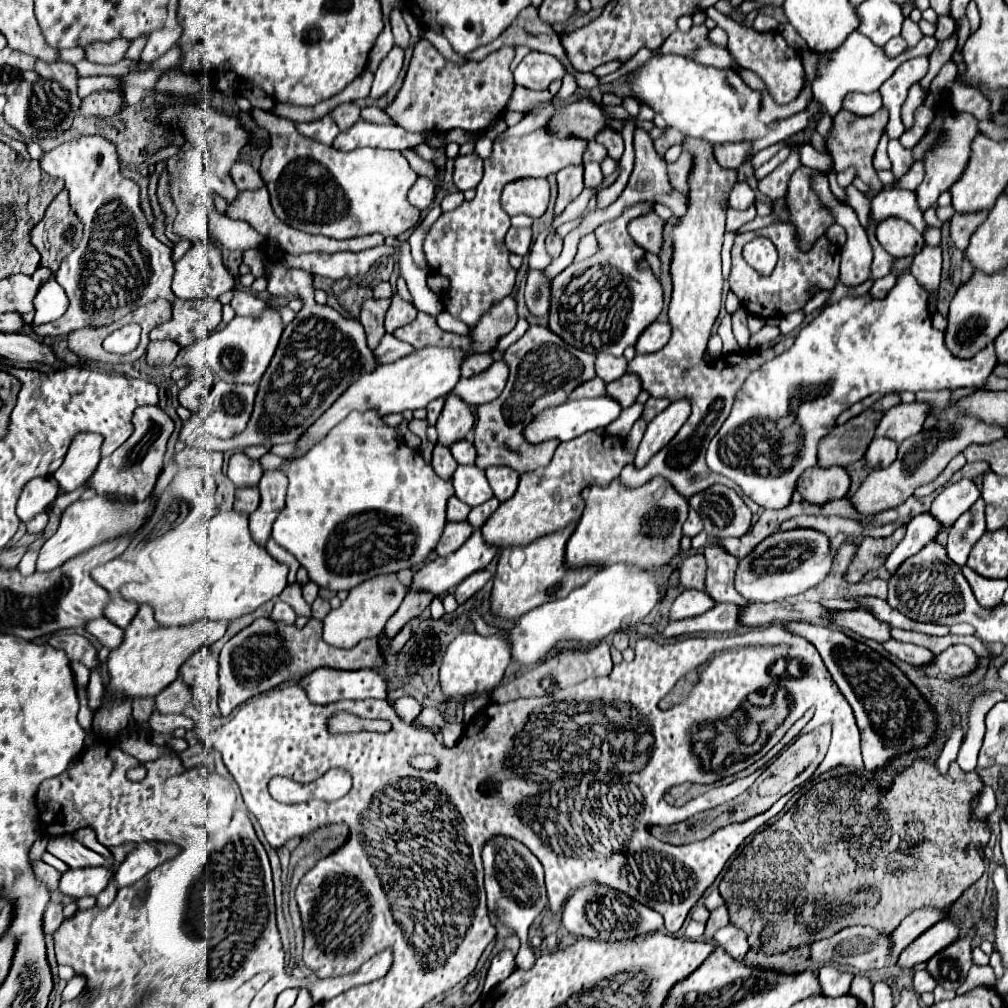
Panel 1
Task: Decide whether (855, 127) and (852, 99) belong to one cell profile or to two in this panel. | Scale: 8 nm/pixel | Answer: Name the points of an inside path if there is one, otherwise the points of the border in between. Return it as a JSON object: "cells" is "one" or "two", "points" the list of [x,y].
{"cells":"two","points":[[843,109],[859,117],[870,117],[883,107]]}

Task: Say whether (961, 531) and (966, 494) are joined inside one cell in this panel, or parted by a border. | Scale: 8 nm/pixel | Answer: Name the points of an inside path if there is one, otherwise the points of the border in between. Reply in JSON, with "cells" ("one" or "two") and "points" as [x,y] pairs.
{"cells":"two","points":[[953,523],[956,523],[956,520],[964,512],[967,512],[977,499],[981,499]]}

